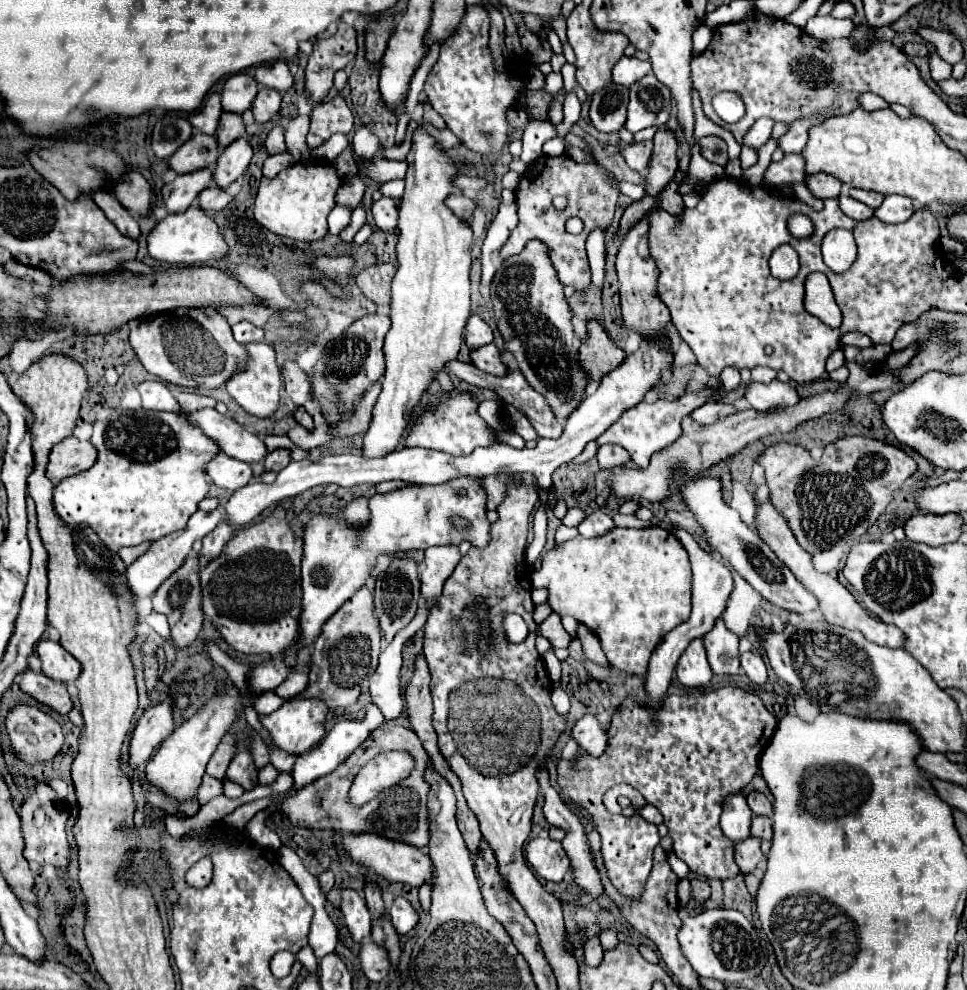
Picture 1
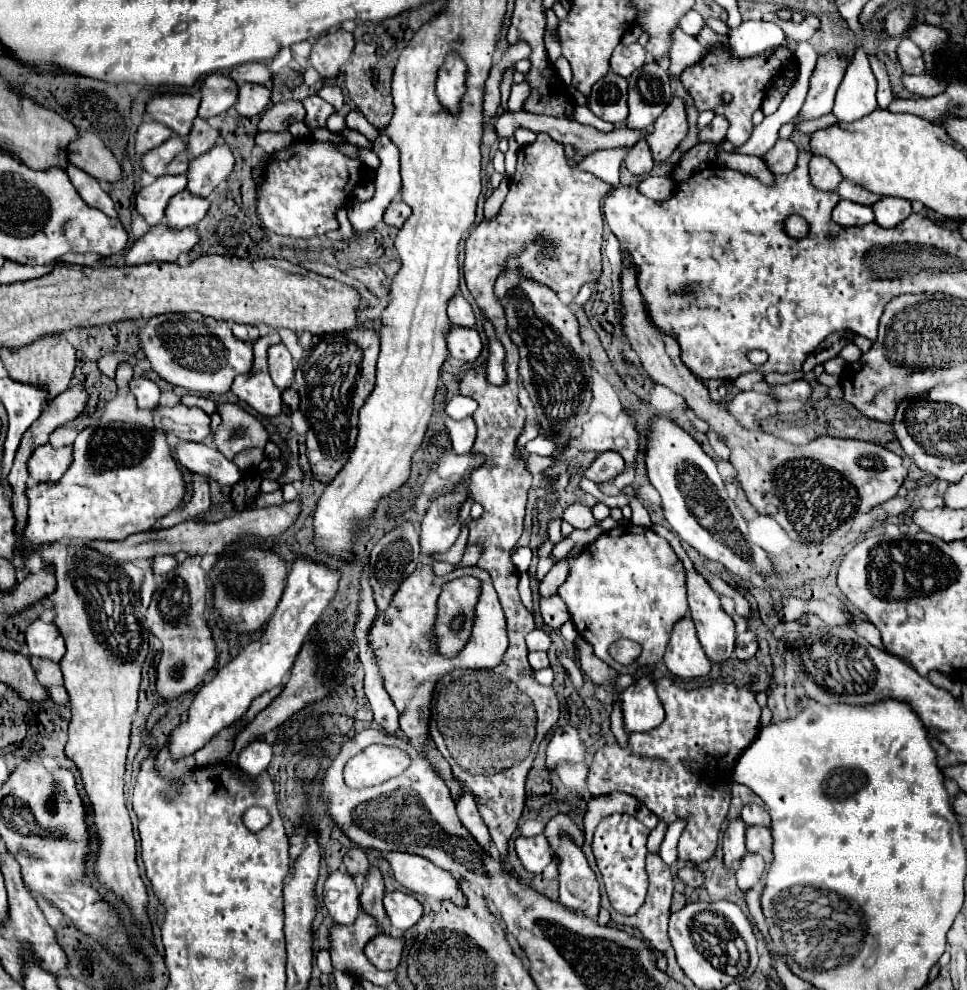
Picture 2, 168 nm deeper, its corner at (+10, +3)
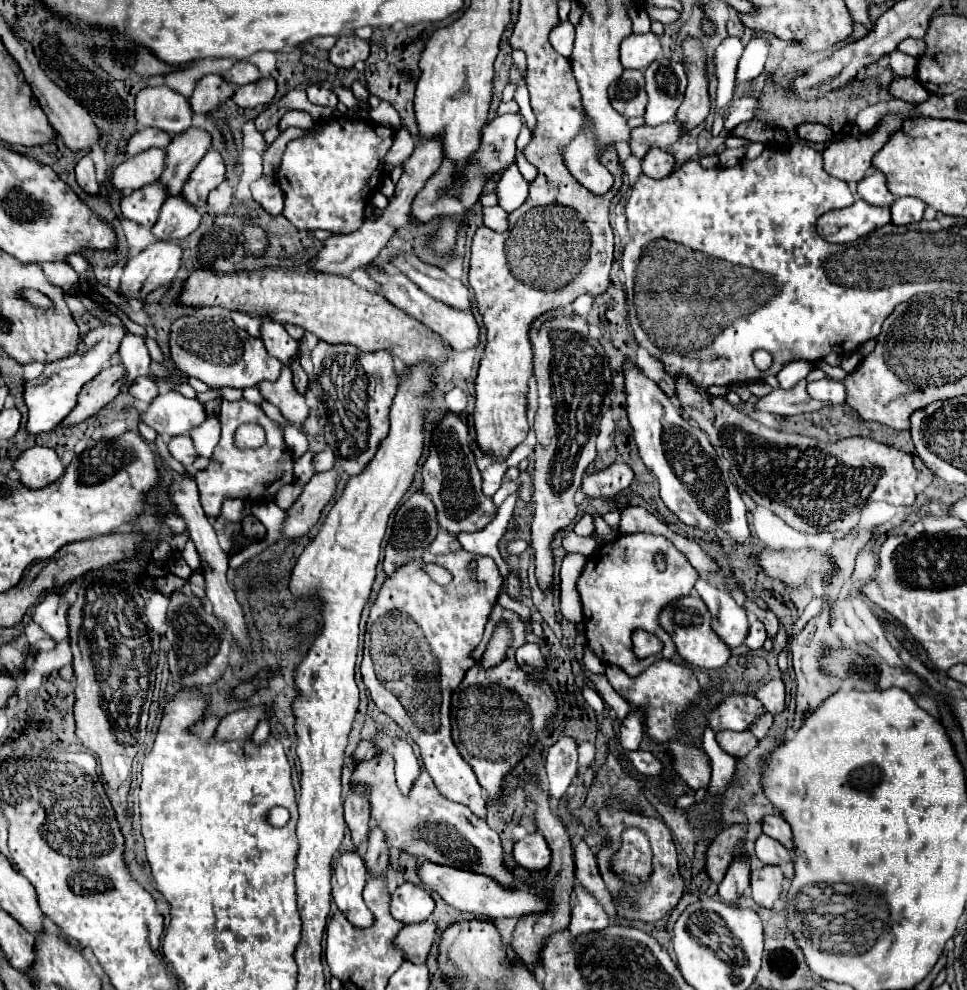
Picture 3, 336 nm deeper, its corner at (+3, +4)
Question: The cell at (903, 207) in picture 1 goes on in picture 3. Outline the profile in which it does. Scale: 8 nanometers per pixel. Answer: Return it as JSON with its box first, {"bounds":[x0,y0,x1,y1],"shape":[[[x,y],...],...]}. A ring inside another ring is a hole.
{"bounds":[890,198,926,226],"shape":[[[896,198],[894,204],[890,206],[892,224],[902,226],[902,224],[920,222],[922,214],[924,214],[924,208],[926,208],[926,204],[918,198]]]}

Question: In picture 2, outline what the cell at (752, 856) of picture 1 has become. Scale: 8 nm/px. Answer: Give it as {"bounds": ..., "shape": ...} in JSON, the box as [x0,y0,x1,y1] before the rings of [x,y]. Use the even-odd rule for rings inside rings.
{"bounds":[735,853,765,891],"shape":[[[747,853],[743,857],[743,863],[737,867],[735,871],[735,877],[737,877],[737,883],[739,883],[739,889],[741,891],[749,891],[753,889],[759,881],[761,881],[761,875],[765,871],[765,861],[761,855],[751,855]]]}

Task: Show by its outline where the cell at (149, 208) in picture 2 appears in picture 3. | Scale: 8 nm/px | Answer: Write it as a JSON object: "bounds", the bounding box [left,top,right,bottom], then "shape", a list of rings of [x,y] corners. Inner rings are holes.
{"bounds":[122,182,168,226],"shape":[[[152,182],[150,186],[144,186],[142,190],[134,190],[128,196],[122,198],[122,214],[128,220],[134,220],[144,226],[154,226],[158,220],[160,208],[166,202],[168,188],[162,190],[162,182]]]}

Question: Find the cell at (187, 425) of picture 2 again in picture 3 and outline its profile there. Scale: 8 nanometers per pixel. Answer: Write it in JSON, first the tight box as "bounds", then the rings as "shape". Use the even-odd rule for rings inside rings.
{"bounds":[142,392,206,436],"shape":[[[164,392],[152,400],[142,420],[158,434],[180,436],[206,420],[206,410],[198,400],[188,400],[178,392]]]}

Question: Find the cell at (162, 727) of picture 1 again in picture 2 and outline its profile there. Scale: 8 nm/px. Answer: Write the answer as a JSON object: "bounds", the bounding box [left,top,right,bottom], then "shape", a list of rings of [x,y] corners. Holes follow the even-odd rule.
{"bounds":[145,557,215,701],"shape":[[[201,557],[185,559],[183,565],[173,569],[169,577],[157,587],[145,615],[151,633],[163,643],[163,655],[157,667],[157,693],[161,695],[161,701],[193,691],[203,683],[207,671],[215,667],[215,641],[211,627],[205,621],[207,585],[199,563]]]}

